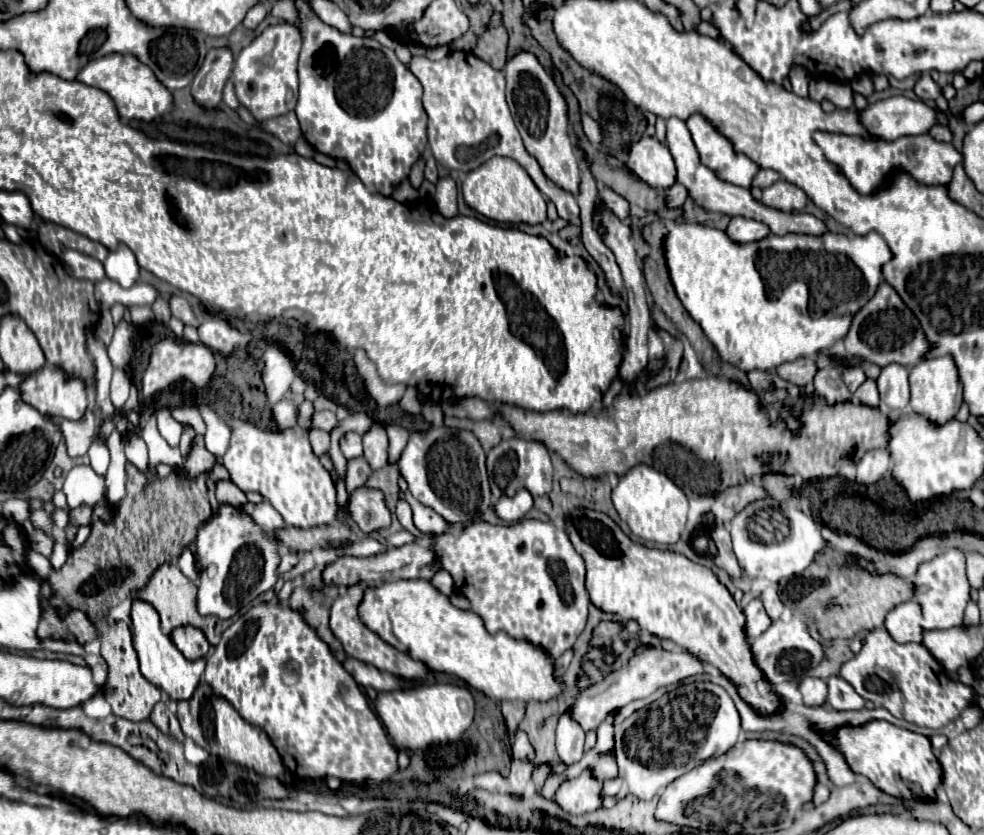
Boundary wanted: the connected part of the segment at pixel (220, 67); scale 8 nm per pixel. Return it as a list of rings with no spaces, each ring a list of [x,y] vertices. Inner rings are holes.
[[[214,48],[206,54],[204,64],[192,82],[192,98],[204,110],[214,110],[222,100],[224,82],[230,78],[234,58],[228,48]]]

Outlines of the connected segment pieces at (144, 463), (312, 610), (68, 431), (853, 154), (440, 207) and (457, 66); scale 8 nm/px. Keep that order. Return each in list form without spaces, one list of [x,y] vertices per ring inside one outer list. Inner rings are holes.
[[[139,434],[128,437],[125,443],[125,456],[127,460],[139,470],[145,471],[148,467],[148,449]],[[132,438],[132,439],[131,439]]]
[[[300,586],[300,588],[292,590],[290,606],[292,606],[292,610],[300,610],[300,614],[304,614],[304,620],[308,622],[308,626],[312,626],[316,630],[318,638],[328,644],[334,658],[344,662],[346,654],[344,654],[340,642],[334,638],[332,630],[328,628],[330,610],[326,608],[326,604],[322,600],[324,600],[324,596],[320,590],[308,590],[308,588]]]
[[[88,408],[84,412],[84,418],[80,418],[80,422],[68,422],[68,418],[56,418],[56,416],[50,416],[50,418],[64,436],[68,456],[72,456],[72,458],[84,456],[88,452],[90,442],[98,434],[100,420],[96,420],[96,414]]]
[[[816,132],[812,140],[824,150],[828,162],[832,162],[852,184],[852,188],[860,194],[872,194],[880,186],[888,186],[888,178],[896,170],[908,170],[912,178],[920,184],[942,184],[946,186],[952,178],[952,170],[958,162],[962,162],[960,152],[948,142],[938,142],[930,134],[904,136],[894,142],[884,142],[878,138],[862,138],[862,136],[846,136],[832,132]]]
[[[450,176],[438,180],[434,202],[436,202],[436,210],[438,210],[444,218],[454,218],[454,216],[458,214],[456,194],[458,194],[458,192],[456,192],[456,182],[454,182]]]
[[[450,52],[442,60],[428,60],[426,56],[414,56],[410,70],[424,86],[424,110],[428,114],[428,144],[436,162],[446,170],[470,172],[496,156],[516,160],[534,184],[554,202],[558,216],[572,222],[572,214],[578,218],[580,208],[570,192],[564,192],[552,184],[540,170],[538,162],[526,152],[520,134],[514,126],[512,114],[504,98],[504,74],[490,64],[472,56],[470,52]]]

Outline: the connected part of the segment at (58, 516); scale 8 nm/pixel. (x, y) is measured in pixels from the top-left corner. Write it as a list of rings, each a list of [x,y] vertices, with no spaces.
[[[56,509],[53,512],[53,523],[55,526],[54,538],[56,542],[65,540],[64,528],[69,523],[69,509]]]

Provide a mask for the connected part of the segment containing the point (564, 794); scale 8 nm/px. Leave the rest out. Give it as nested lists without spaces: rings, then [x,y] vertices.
[[[584,770],[578,778],[566,780],[554,794],[554,800],[574,816],[594,812],[600,808],[602,782],[592,778],[590,770]]]

